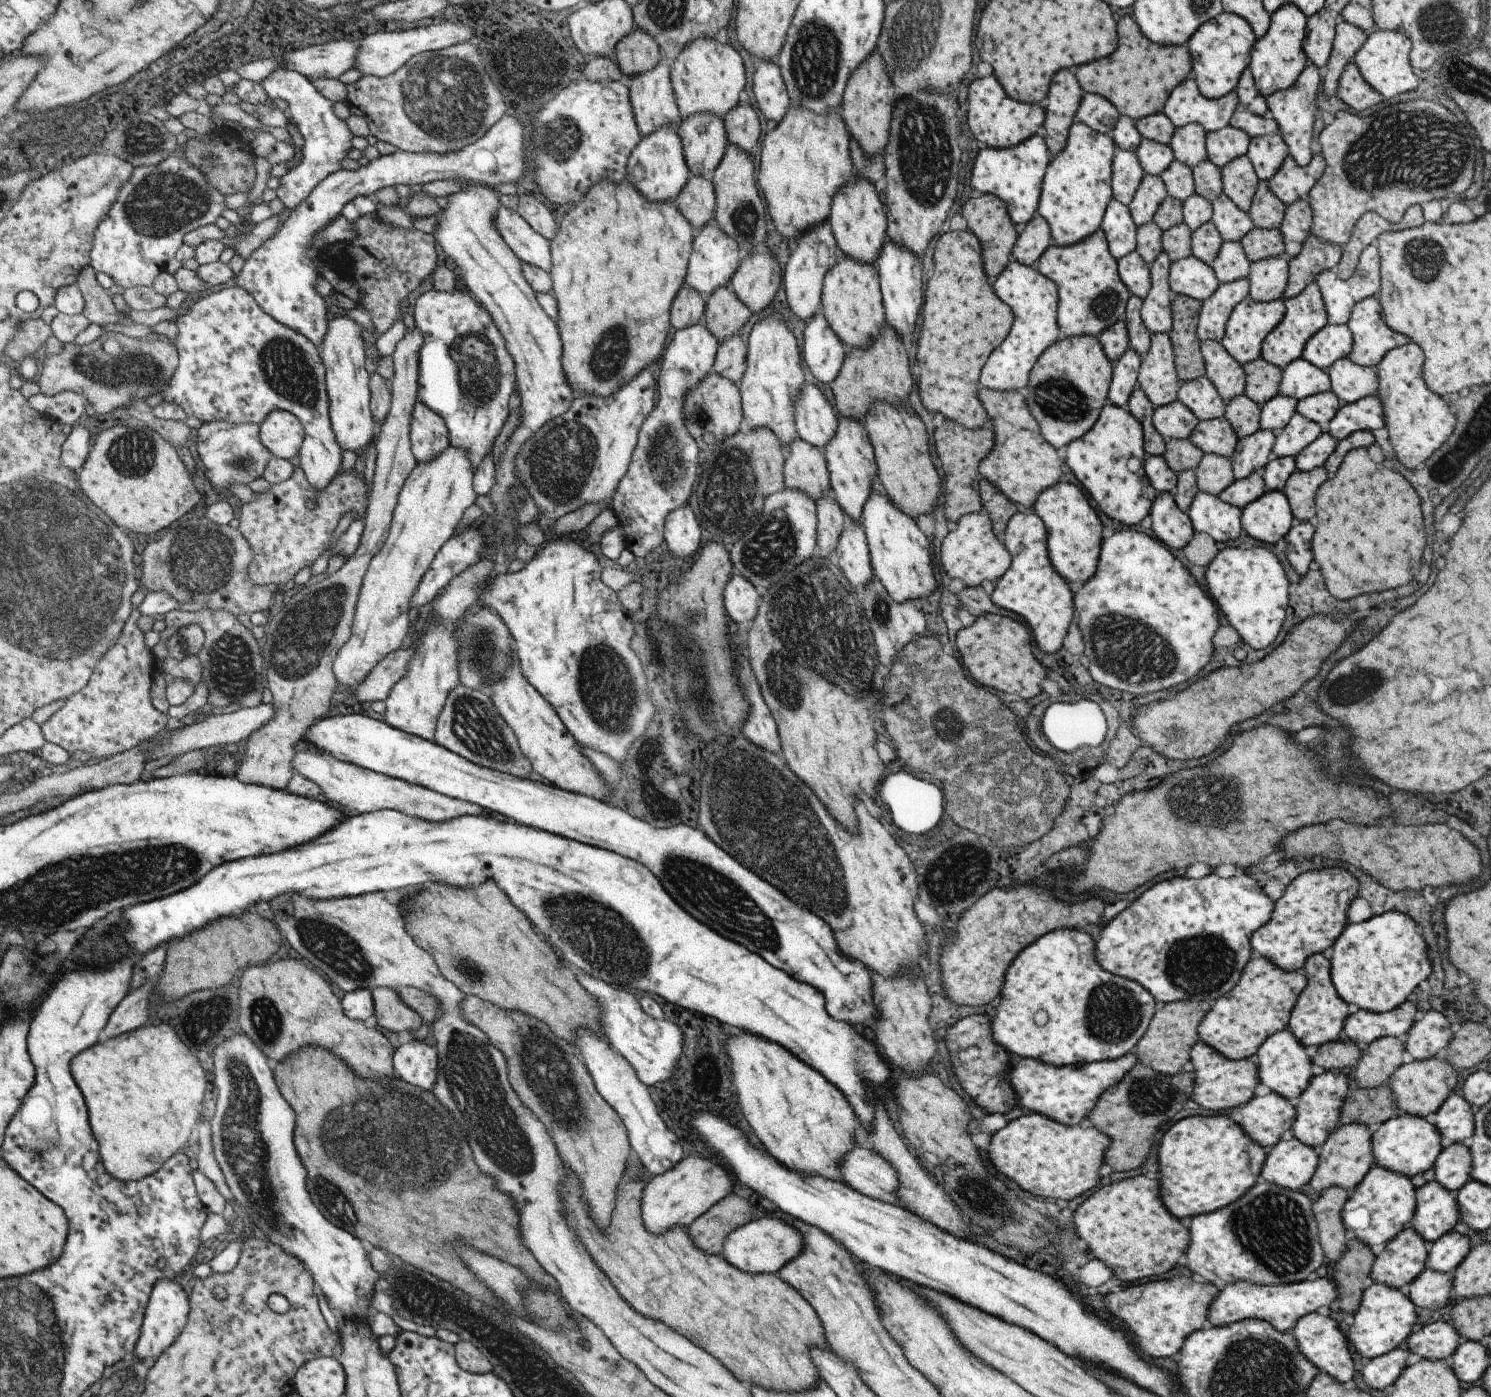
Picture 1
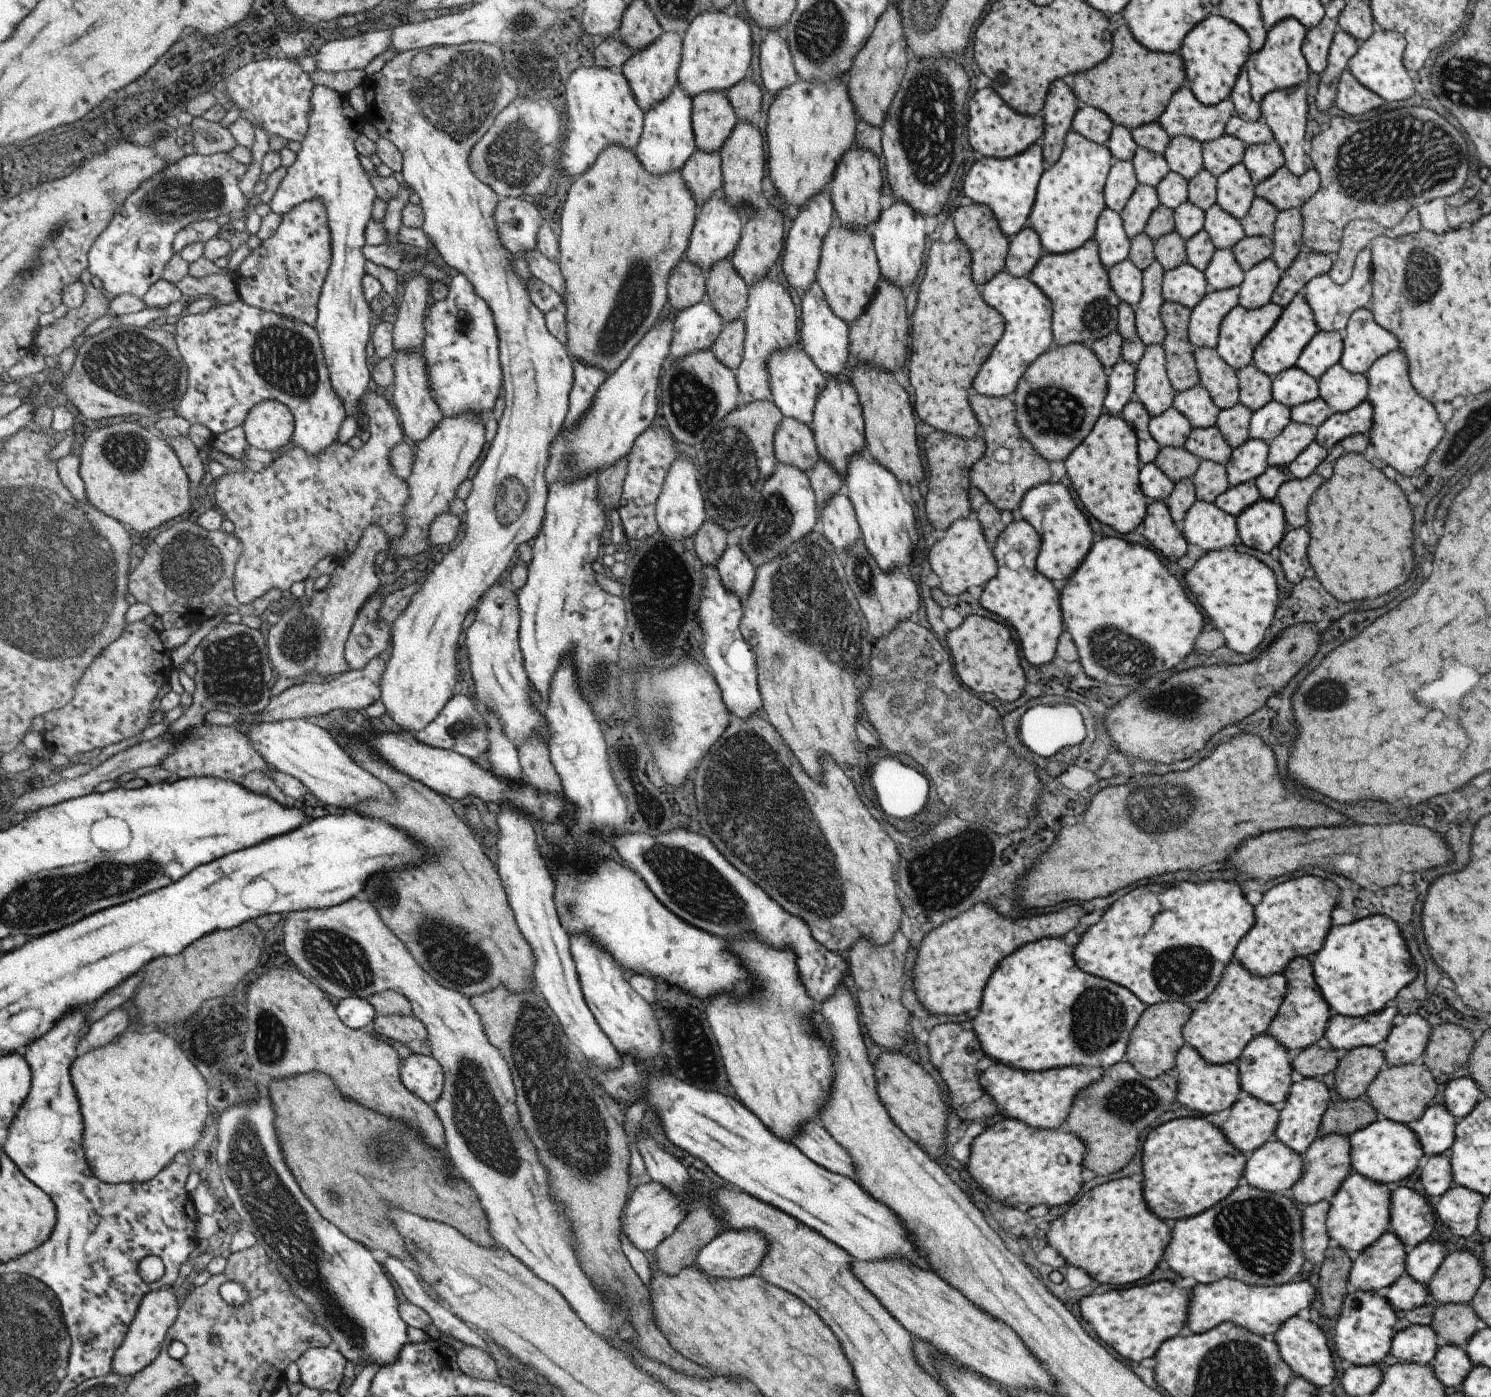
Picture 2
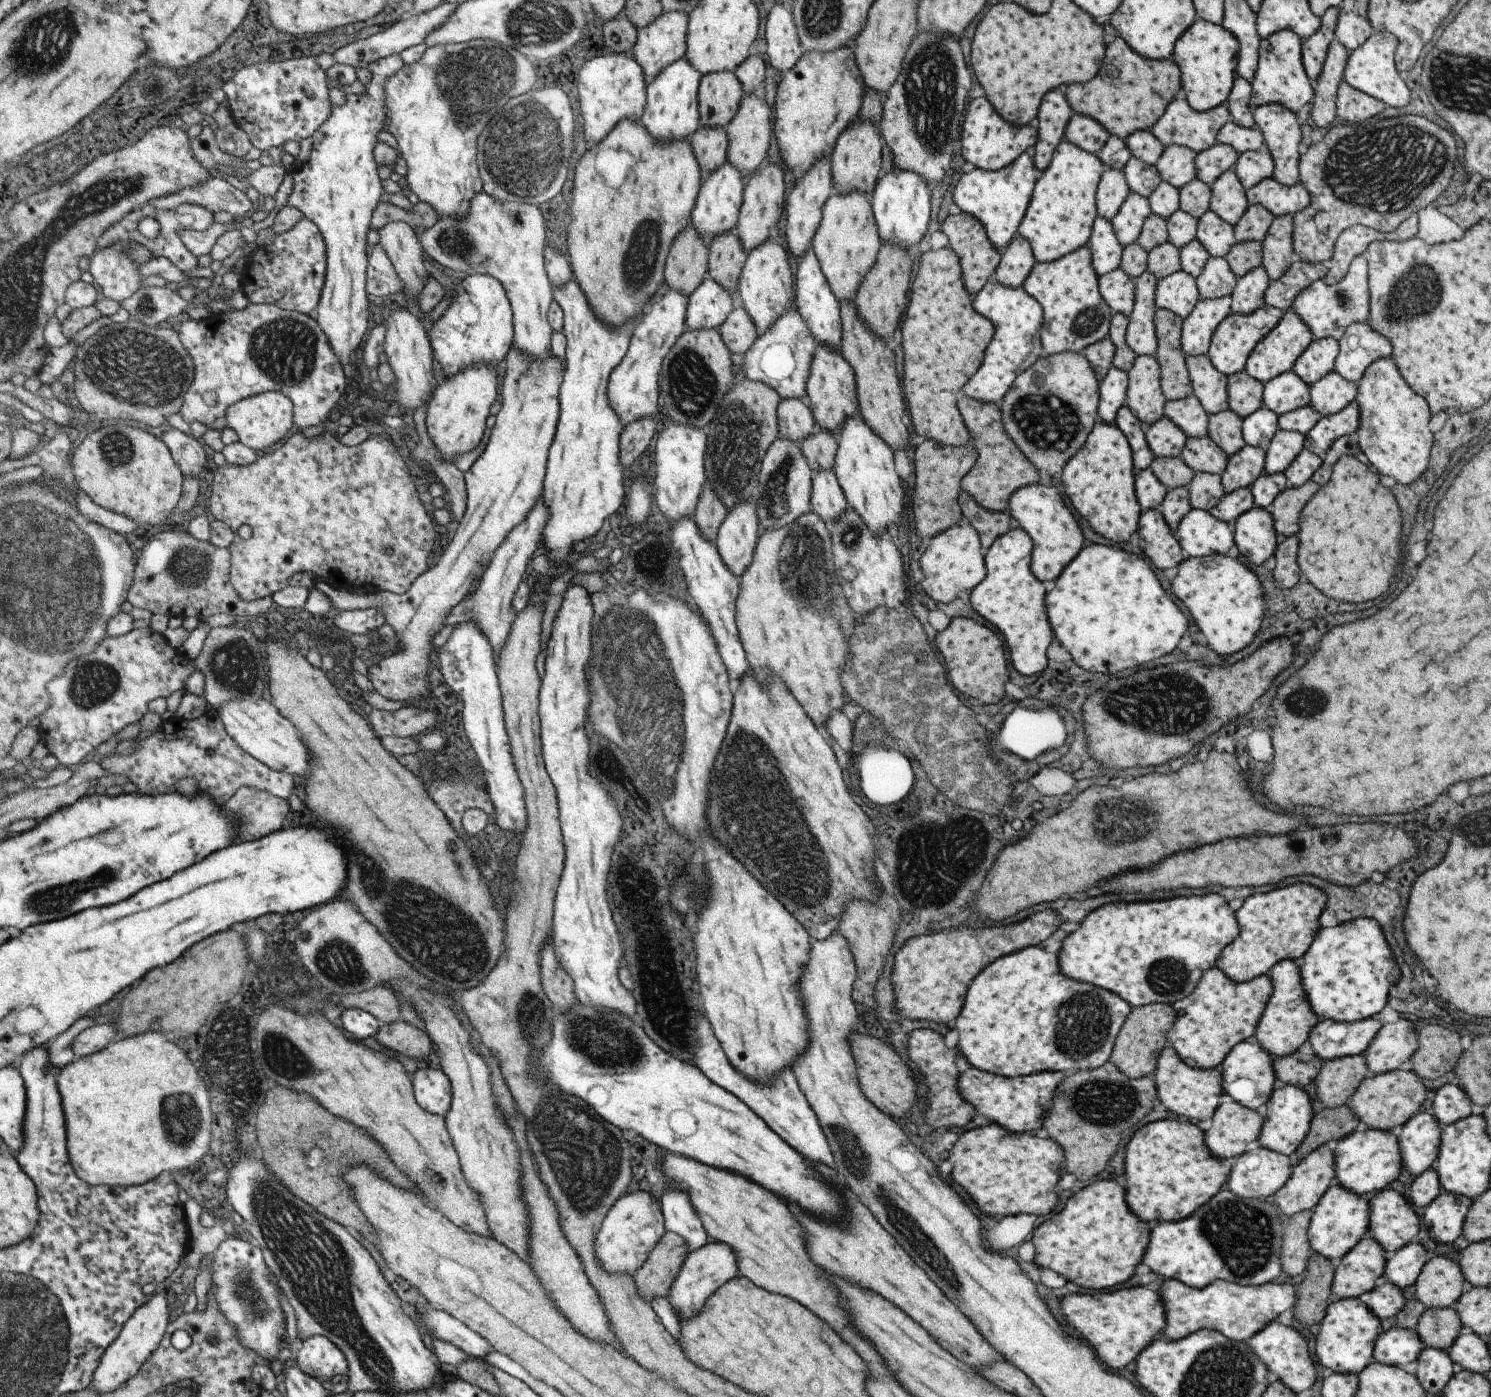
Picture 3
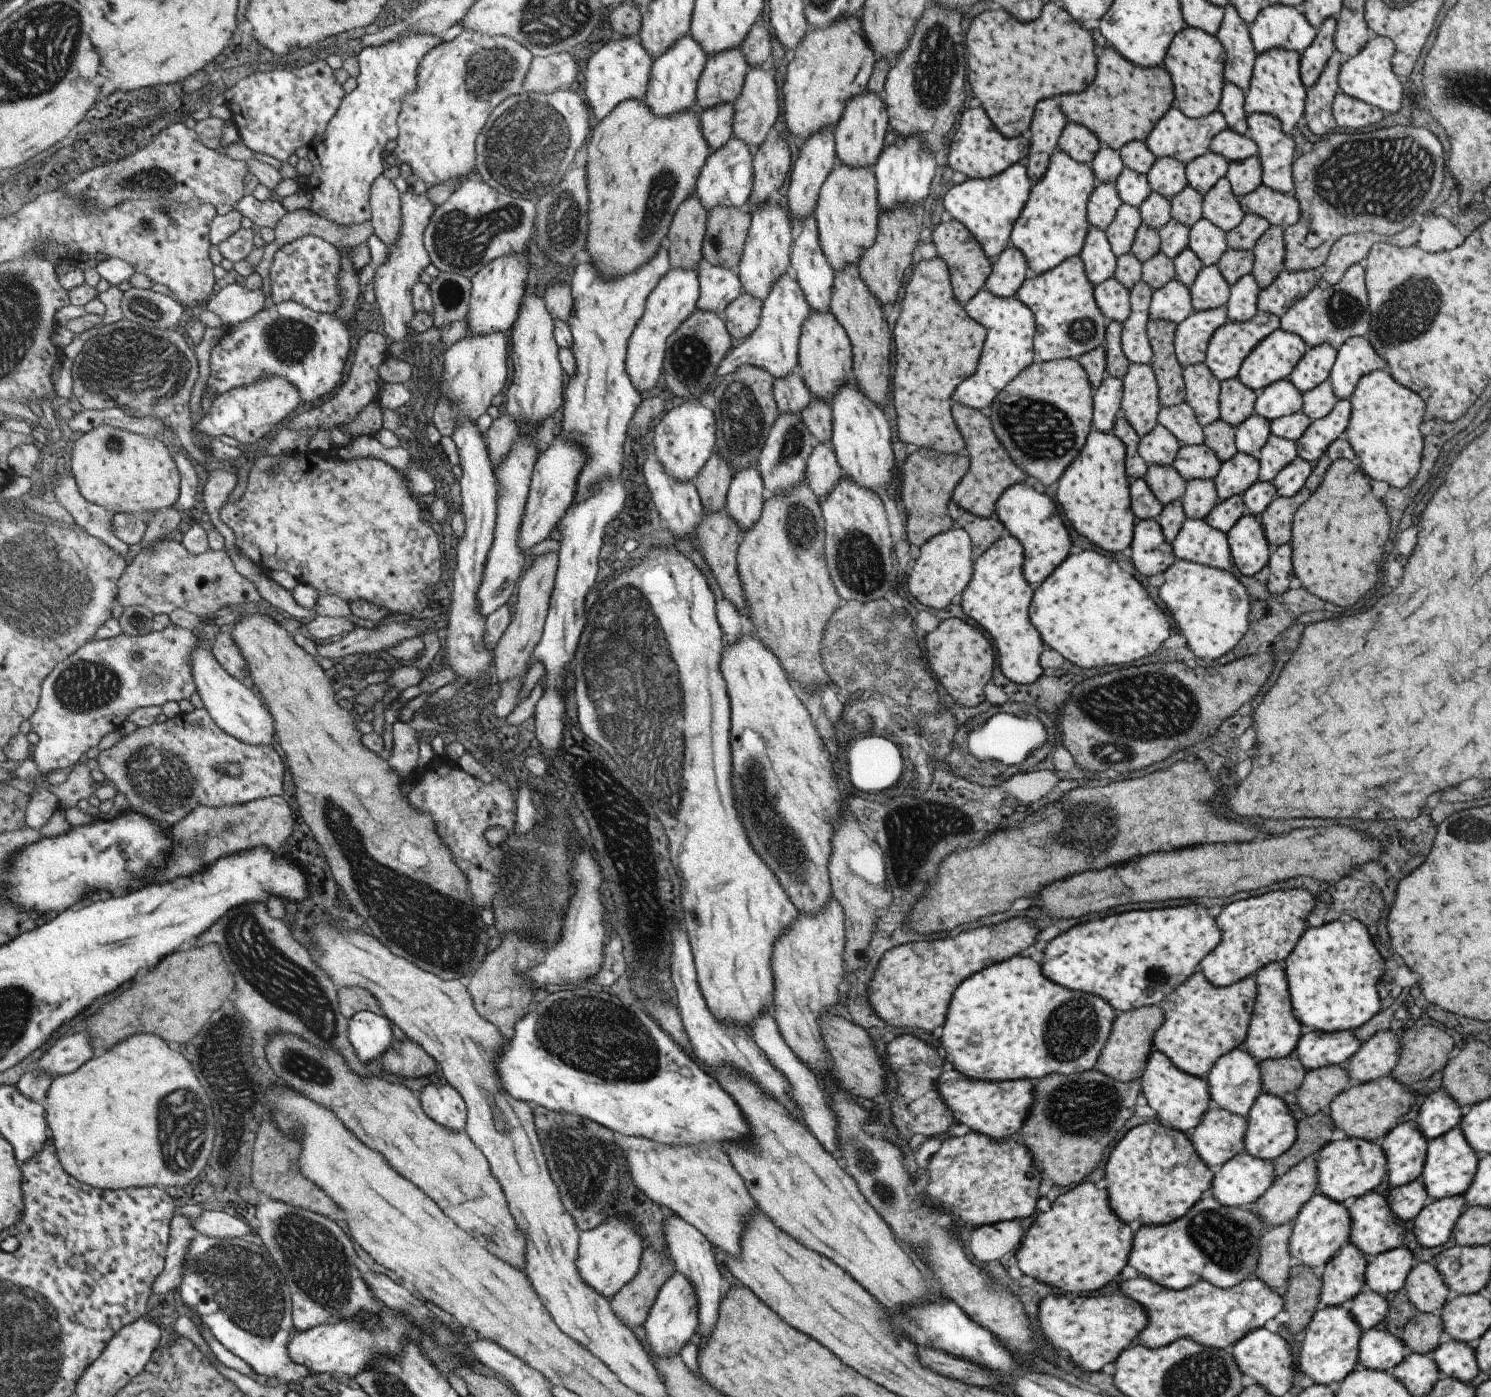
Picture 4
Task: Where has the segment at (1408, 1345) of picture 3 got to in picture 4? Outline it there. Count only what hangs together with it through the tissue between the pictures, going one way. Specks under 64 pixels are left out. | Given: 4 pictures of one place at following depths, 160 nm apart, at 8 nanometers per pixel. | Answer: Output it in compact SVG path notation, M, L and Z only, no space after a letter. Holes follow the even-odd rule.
M1378 1327L1366 1330L1358 1340L1358 1362L1366 1369L1385 1371L1397 1366L1408 1354L1404 1342Z

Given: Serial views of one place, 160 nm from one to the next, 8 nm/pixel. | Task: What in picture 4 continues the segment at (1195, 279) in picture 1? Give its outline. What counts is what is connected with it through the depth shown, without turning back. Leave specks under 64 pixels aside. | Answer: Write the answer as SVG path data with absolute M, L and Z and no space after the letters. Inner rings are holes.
M1171 279L1162 287L1152 291L1148 318L1165 319L1179 324L1193 310L1189 289L1177 279Z

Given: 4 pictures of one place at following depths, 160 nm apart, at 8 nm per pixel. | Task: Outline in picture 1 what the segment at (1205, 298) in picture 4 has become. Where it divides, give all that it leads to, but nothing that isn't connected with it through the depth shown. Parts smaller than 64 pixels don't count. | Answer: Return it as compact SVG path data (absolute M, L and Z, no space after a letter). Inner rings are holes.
M1223 241L1210 267L1221 284L1247 277L1250 263L1239 241Z

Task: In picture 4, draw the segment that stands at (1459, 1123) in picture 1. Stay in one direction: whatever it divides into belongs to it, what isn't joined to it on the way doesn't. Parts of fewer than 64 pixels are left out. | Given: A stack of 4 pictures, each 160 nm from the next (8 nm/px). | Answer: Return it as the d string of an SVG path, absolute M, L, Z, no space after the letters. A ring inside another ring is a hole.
M1404 1121L1392 1128L1379 1142L1386 1156L1386 1180L1392 1187L1417 1180L1426 1157L1427 1140L1415 1126Z

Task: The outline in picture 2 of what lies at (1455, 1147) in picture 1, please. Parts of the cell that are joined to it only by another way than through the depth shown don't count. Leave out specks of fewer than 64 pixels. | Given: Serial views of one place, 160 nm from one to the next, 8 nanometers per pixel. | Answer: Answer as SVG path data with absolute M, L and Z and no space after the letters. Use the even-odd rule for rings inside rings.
M1447 1153L1427 1157L1419 1172L1425 1198L1435 1201L1453 1185L1450 1158Z

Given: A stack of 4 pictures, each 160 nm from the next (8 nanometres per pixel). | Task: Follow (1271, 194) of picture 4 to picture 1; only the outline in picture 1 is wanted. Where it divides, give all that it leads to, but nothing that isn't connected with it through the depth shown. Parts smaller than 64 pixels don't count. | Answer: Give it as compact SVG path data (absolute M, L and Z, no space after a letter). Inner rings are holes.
M1321 153L1312 154L1311 160L1304 167L1300 167L1288 154L1267 184L1270 191L1287 206L1296 200L1307 198L1309 189L1322 175L1324 168Z

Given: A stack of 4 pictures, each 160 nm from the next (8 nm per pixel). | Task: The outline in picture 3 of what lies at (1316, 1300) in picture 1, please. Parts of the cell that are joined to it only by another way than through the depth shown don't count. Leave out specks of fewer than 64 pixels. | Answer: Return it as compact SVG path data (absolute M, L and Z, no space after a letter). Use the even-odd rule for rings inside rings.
M1163 1279L1154 1285L1162 1296L1165 1326L1162 1338L1175 1340L1201 1329L1211 1329L1234 1341L1247 1342L1283 1310L1291 1310L1296 1300L1296 1283L1238 1285L1223 1279L1203 1288L1188 1287L1175 1279Z

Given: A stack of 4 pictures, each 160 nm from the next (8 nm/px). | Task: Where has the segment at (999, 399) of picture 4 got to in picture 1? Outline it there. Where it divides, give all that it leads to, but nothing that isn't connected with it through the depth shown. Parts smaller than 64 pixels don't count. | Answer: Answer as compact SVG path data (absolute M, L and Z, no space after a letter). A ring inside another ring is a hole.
M1061 336L1038 356L1022 393L1040 433L1052 447L1057 450L1068 445L1095 424L1101 407L1107 404L1111 375L1111 362L1096 336Z

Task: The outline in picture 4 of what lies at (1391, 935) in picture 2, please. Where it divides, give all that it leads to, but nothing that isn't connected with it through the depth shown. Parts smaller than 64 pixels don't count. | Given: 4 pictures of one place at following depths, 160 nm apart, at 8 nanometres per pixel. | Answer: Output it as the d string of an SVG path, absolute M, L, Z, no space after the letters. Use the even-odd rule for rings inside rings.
M1344 919L1320 927L1307 926L1293 950L1284 958L1283 966L1292 1013L1304 1031L1353 1030L1379 1010L1375 984L1383 976L1383 958L1375 950L1367 927L1358 920Z

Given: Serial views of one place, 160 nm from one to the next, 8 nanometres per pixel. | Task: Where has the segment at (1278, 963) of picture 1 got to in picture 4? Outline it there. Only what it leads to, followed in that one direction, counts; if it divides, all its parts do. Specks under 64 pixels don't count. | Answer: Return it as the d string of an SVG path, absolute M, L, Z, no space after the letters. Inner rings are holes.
M1305 889L1274 890L1229 903L1215 917L1218 927L1222 930L1222 938L1219 944L1199 961L1197 970L1205 977L1205 980L1208 980L1208 983L1216 987L1226 987L1245 977L1254 975L1266 964L1284 960L1298 943L1303 931L1306 930L1306 916L1316 904L1317 898Z

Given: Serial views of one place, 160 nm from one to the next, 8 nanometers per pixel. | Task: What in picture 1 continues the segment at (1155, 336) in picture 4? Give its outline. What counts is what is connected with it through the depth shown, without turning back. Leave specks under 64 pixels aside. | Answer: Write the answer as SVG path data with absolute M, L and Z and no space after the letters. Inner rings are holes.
M1180 294L1173 295L1171 299L1172 325L1168 336L1174 354L1176 377L1181 384L1205 375L1204 360L1196 337L1201 302Z

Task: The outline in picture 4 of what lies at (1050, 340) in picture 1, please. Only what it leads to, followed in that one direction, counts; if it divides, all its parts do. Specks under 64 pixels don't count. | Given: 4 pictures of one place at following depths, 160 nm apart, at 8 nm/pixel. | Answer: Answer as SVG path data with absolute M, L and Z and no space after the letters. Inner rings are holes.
M985 288L977 291L964 305L967 316L985 327L986 337L978 358L977 370L973 376L963 380L952 394L952 401L986 412L999 391L1007 386L1027 368L1034 358L1032 338L1035 321L1030 308L1027 308L1016 295L1003 298L992 295Z

